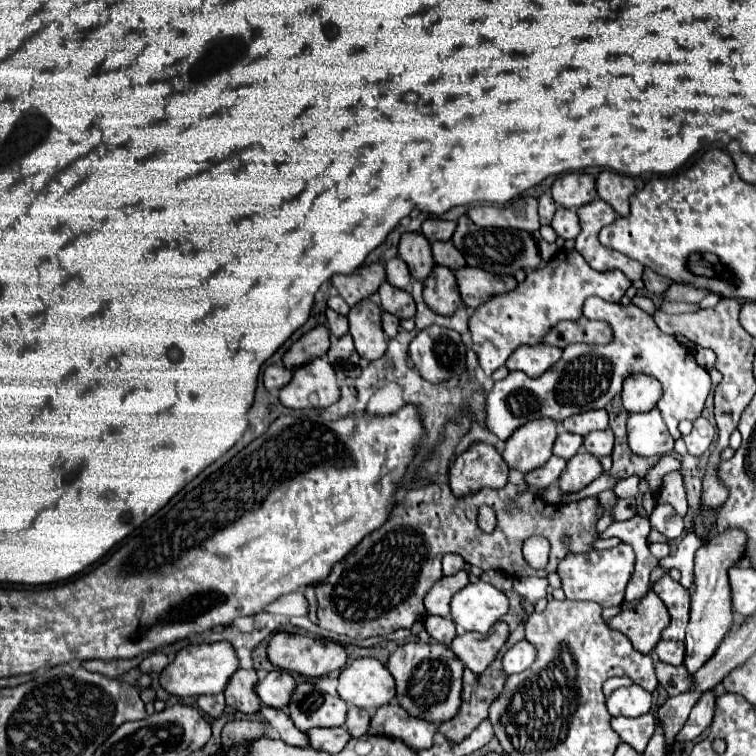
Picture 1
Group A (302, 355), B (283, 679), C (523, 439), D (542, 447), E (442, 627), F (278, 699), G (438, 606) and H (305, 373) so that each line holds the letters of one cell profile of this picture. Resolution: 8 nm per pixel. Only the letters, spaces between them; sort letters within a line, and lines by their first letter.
A
B F
C D
E
G
H

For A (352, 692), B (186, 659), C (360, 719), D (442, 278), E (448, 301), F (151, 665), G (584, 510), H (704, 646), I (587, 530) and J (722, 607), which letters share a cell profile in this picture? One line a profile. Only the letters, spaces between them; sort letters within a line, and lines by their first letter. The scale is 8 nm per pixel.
A
B
C
D E
F
G I
H J

